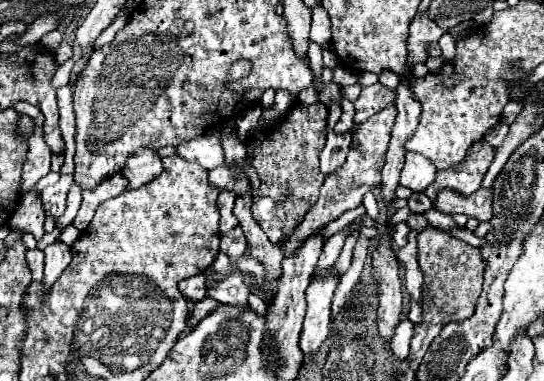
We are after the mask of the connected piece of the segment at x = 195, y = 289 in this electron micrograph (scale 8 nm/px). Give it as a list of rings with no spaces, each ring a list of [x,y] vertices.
[[[195,275],[195,277],[189,277],[185,281],[181,281],[179,285],[179,291],[185,299],[189,301],[201,301],[205,297],[205,277],[203,275]]]

